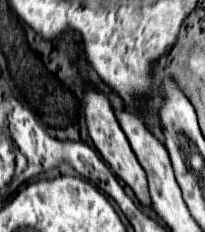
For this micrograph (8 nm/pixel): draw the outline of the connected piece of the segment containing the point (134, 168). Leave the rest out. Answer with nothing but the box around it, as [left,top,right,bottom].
[83,89,151,207]

